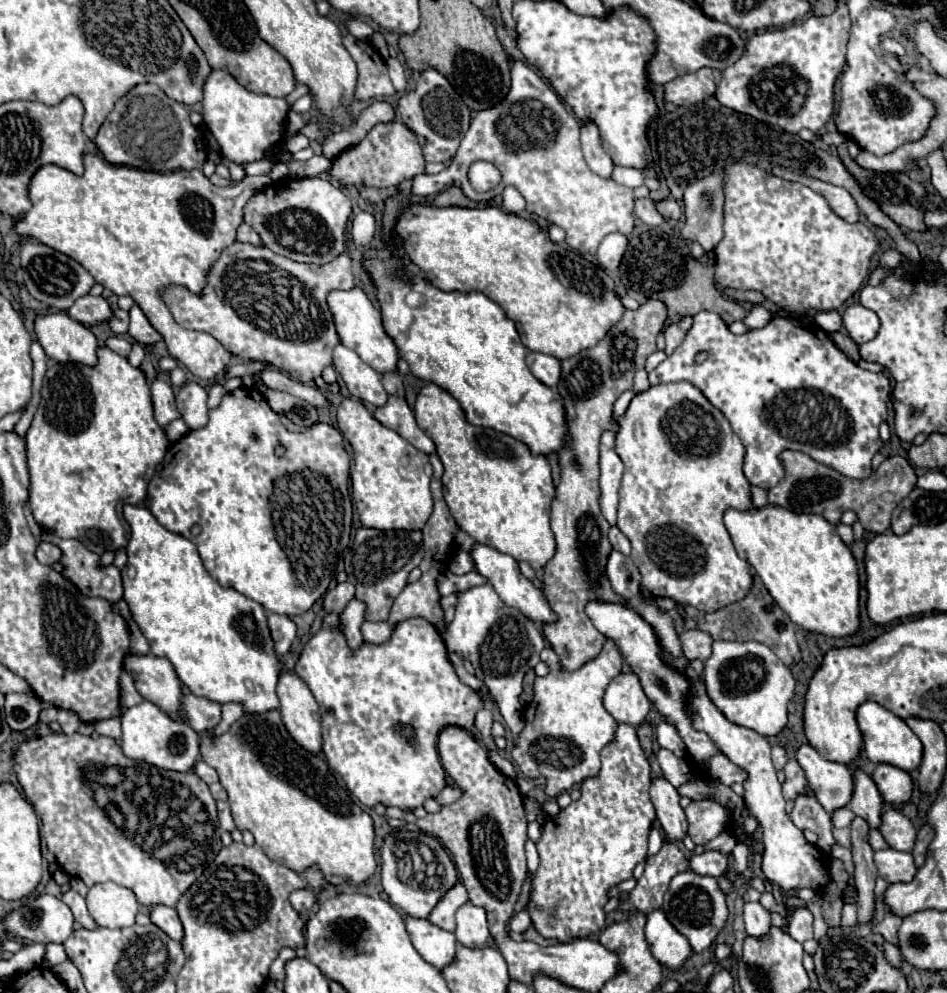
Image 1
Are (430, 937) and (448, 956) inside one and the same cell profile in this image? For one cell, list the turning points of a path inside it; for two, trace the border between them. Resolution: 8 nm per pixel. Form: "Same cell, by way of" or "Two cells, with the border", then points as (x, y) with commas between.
Same cell, by way of (433, 952)

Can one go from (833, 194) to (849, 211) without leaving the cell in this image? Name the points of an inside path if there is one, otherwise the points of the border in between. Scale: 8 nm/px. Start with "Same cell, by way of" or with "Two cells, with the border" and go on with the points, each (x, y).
Same cell, by way of (844, 200)

